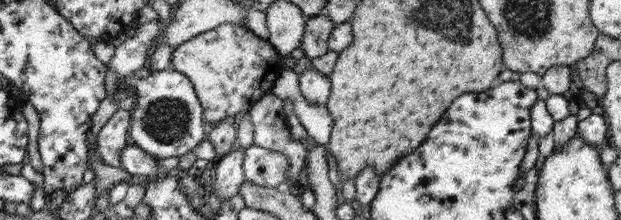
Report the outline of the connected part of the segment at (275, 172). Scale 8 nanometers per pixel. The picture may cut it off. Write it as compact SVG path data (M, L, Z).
M256 145L243 149L242 170L244 176L258 186L283 189L286 187L288 157L281 152Z

